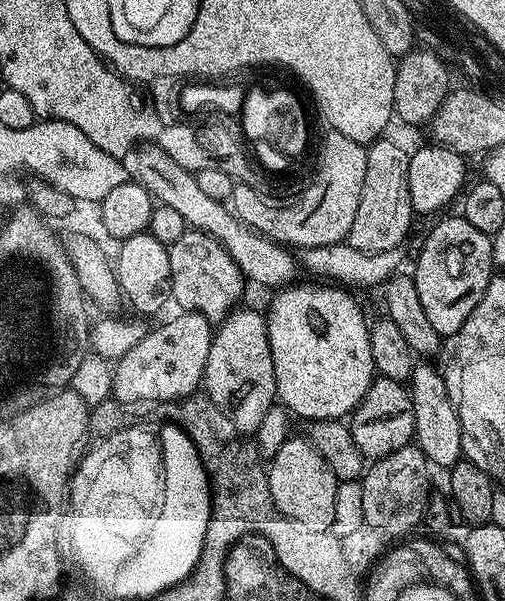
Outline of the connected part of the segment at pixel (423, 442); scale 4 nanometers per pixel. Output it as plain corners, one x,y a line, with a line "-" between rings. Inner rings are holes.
416,362
411,370
409,390
413,401
413,417
415,418
414,446
423,450
428,464
435,463
443,469
450,469
453,464
460,462
463,455
463,430
455,412
453,401
449,397
449,389
445,385
442,374
430,367
430,362

